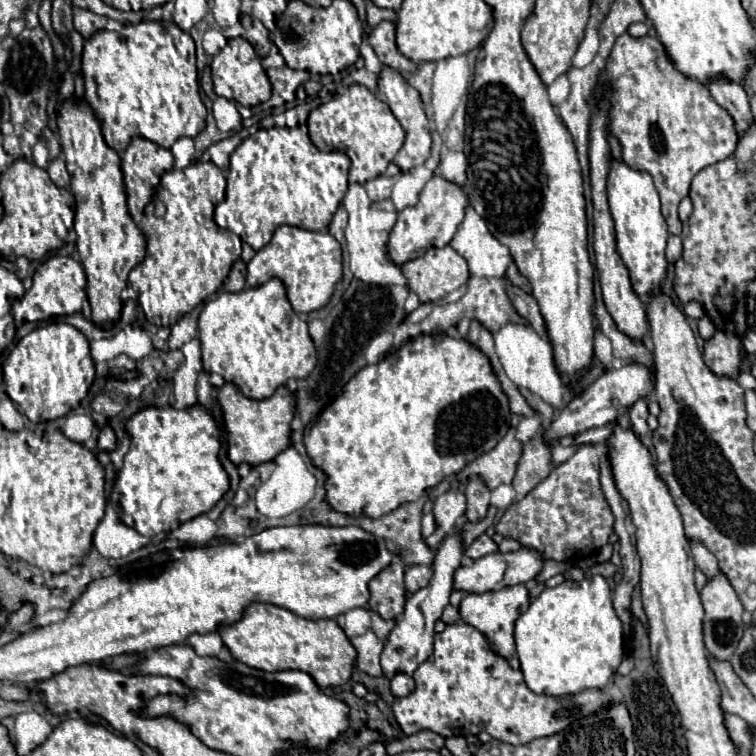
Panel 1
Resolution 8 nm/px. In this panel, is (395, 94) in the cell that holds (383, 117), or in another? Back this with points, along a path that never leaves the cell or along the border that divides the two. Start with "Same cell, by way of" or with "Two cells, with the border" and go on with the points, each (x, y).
Two cells, with the border (377, 94), (389, 106), (406, 134), (403, 147), (397, 152), (393, 161)

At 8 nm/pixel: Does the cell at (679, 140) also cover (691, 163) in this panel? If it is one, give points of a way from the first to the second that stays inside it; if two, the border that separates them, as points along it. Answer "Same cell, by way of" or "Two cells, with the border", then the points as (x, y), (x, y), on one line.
Same cell, by way of (694, 140), (694, 155)

